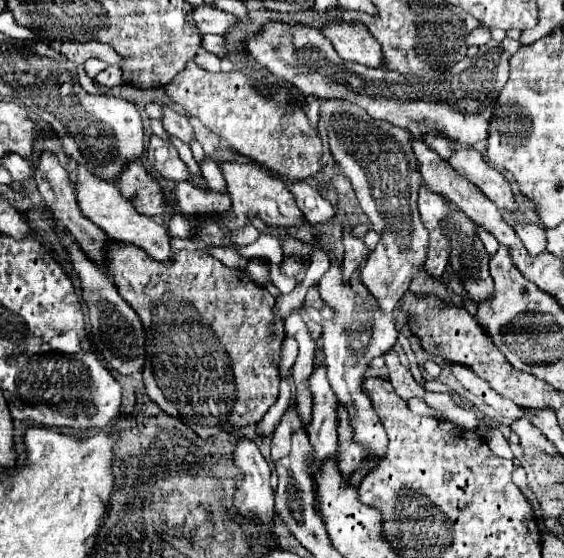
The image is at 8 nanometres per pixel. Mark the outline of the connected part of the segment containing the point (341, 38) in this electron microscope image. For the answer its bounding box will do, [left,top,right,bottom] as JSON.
[322,24,384,68]

